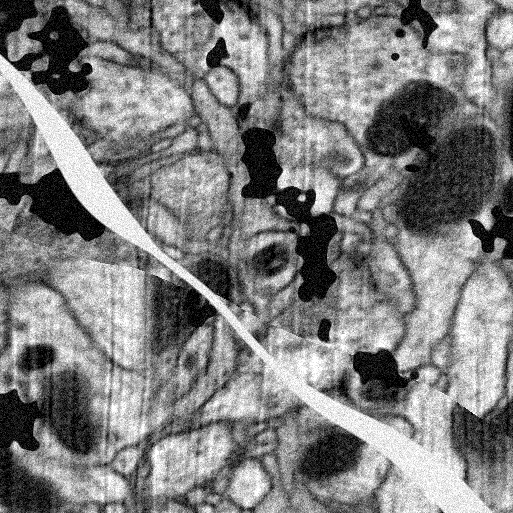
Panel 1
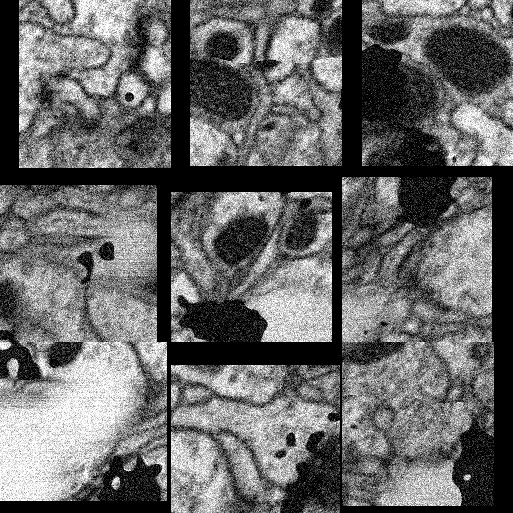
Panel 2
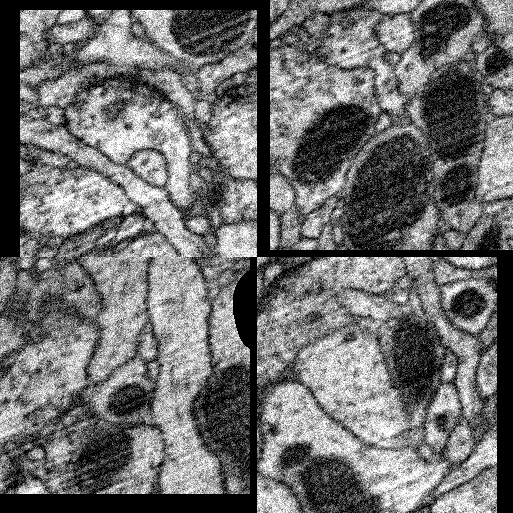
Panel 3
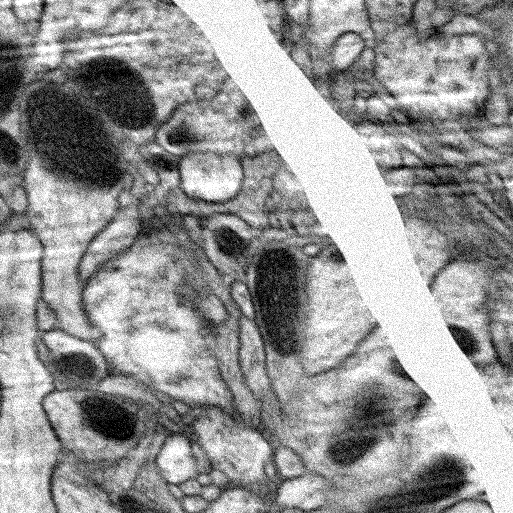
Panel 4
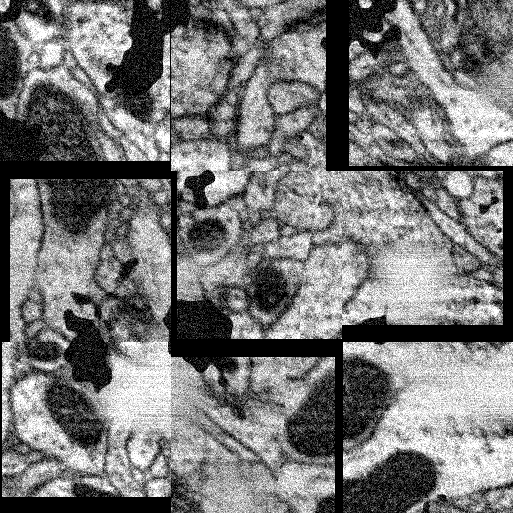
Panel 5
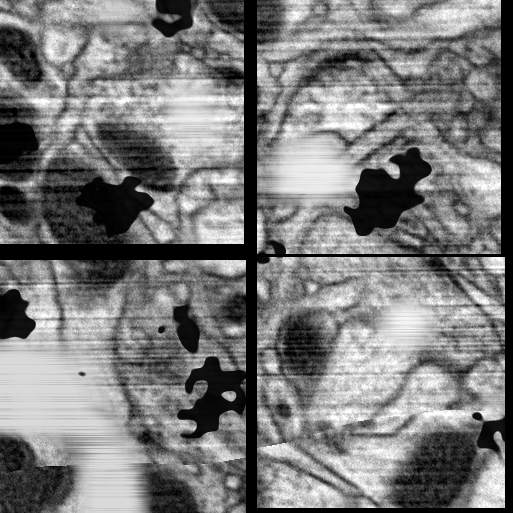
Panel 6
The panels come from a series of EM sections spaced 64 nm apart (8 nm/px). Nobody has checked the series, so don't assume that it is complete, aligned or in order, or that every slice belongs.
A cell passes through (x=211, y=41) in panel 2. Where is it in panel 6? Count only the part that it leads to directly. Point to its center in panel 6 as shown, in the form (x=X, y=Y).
(x=238, y=308)

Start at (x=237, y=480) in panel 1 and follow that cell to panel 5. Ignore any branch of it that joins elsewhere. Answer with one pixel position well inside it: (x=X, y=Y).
(x=145, y=447)

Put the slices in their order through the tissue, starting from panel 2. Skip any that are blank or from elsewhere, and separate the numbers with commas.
2, 4, 1, 3, 6, 5

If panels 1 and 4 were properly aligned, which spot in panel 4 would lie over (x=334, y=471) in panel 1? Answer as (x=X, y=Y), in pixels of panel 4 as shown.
(x=101, y=433)

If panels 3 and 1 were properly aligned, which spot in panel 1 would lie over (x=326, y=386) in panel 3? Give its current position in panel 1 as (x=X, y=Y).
(x=87, y=297)

